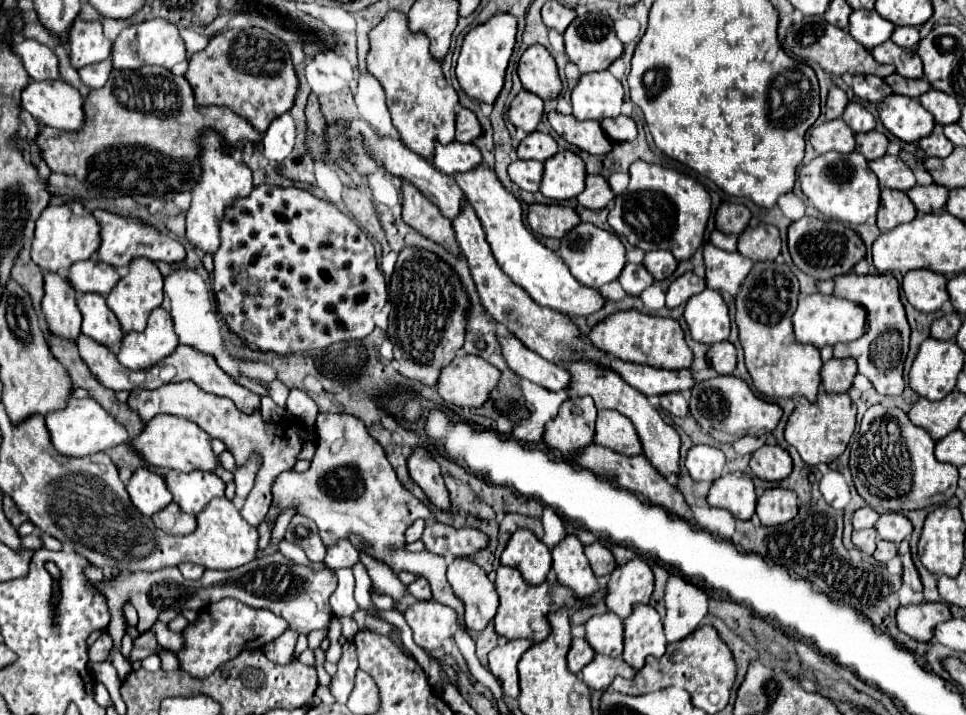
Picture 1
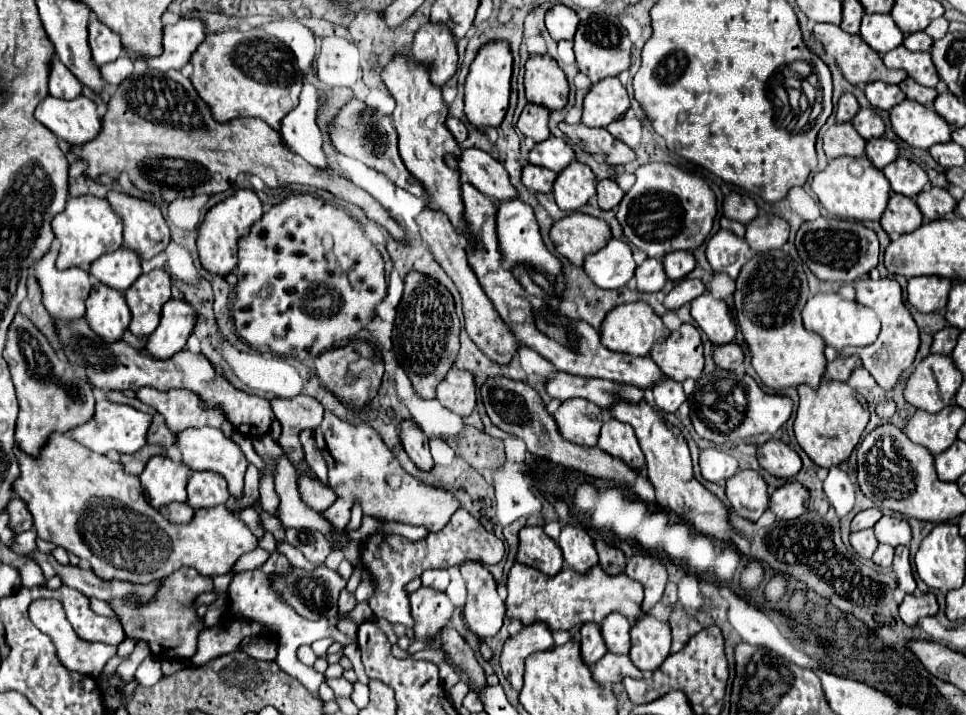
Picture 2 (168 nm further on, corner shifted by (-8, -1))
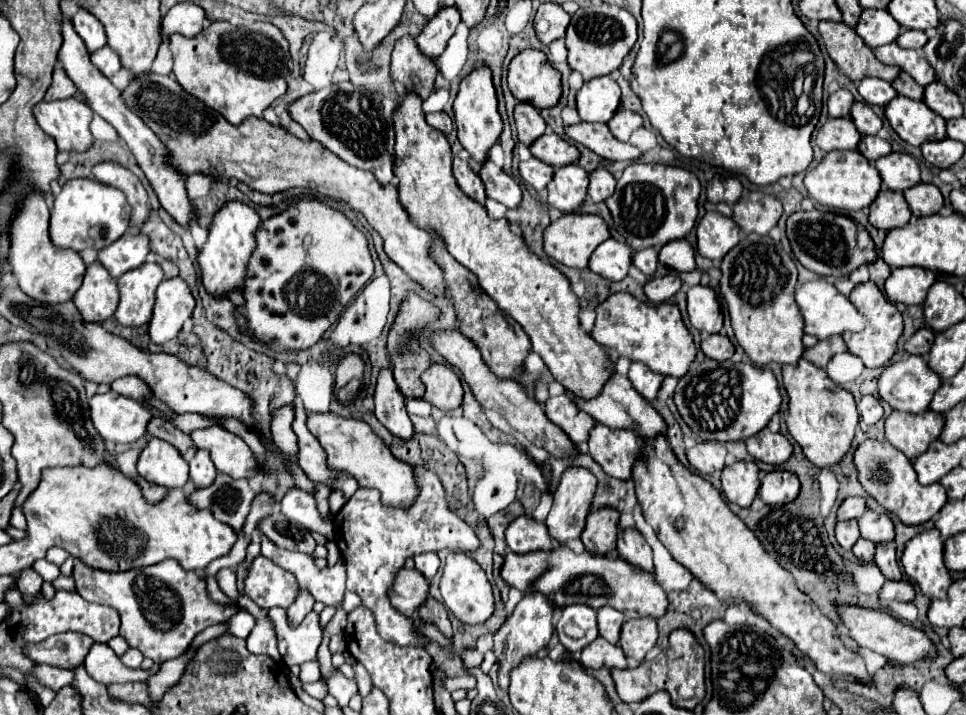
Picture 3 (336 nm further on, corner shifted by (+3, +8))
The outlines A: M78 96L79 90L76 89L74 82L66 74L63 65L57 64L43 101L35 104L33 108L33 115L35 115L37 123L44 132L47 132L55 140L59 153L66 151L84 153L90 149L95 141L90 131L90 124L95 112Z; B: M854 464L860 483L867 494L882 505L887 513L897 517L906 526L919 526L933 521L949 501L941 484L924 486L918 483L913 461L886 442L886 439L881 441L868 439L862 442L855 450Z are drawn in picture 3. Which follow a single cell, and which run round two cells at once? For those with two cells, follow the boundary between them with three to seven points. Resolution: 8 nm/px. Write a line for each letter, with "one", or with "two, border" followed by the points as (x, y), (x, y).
A: two, border (77, 97), (60, 99), (43, 101)
B: one

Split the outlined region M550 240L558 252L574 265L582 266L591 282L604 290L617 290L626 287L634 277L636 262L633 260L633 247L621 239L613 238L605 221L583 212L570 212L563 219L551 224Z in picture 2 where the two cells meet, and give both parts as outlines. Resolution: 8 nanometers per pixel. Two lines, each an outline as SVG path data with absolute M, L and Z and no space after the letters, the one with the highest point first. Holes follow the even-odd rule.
M570 212L552 222L549 237L558 254L582 266L584 257L605 247L612 235L605 221L583 212Z
M610 237L605 247L584 257L582 268L596 287L617 290L626 287L634 277L633 254L630 244Z

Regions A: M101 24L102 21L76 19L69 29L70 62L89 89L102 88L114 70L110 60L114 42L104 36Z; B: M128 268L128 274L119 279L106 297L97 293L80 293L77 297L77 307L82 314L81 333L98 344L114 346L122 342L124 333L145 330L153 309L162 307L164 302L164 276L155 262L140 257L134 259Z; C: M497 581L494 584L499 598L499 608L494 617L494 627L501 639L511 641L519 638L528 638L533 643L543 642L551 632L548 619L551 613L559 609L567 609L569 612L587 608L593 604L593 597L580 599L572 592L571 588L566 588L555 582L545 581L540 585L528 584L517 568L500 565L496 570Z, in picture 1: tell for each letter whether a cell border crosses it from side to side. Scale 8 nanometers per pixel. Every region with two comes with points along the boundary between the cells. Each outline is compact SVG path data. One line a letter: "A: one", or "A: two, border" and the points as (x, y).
A: two, border (109, 59), (105, 58), (101, 61), (89, 63), (79, 70)
B: two, border (106, 297), (106, 305), (114, 313), (118, 324), (124, 332)
C: one

